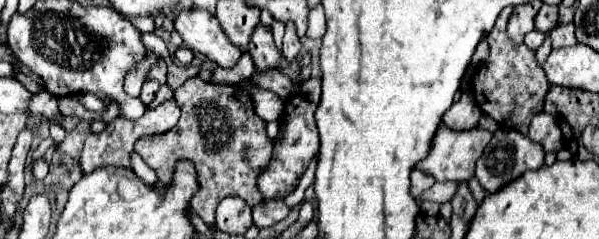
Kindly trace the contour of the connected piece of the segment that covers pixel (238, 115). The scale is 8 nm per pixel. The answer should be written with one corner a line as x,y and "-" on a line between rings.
199,77
189,79
175,91
175,101
181,109
181,119
177,127
161,135
145,135
135,143
135,151
143,161
155,169
159,183
169,183
175,161
185,157
191,159
199,173
201,189
191,199
191,209
203,219
203,223
215,223
215,207
221,199
237,195
245,199
251,207
263,201
257,191
257,171
267,167
273,141
265,133
265,121
255,113
253,101
247,91
239,85
207,83

